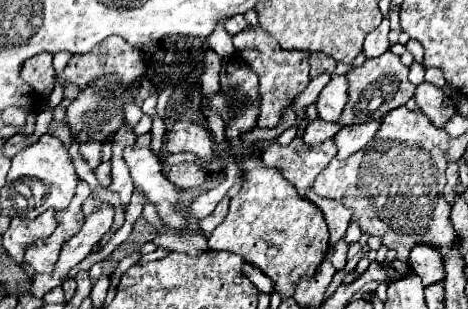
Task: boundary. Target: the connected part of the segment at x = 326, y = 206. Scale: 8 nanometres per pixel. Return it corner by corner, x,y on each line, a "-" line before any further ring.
313,190
308,191
307,196
323,212
330,233
329,245
332,248
345,236
353,211
337,200
318,196

